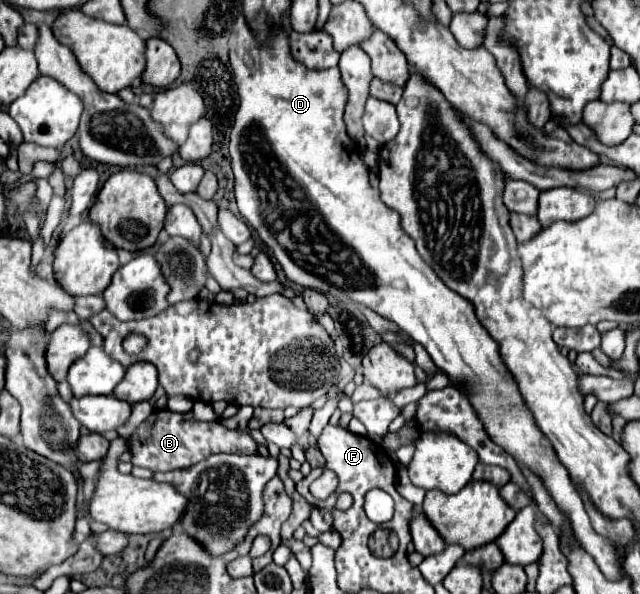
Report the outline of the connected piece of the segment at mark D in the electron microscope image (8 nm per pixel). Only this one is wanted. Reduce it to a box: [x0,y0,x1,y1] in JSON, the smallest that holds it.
[228,16,620,578]

